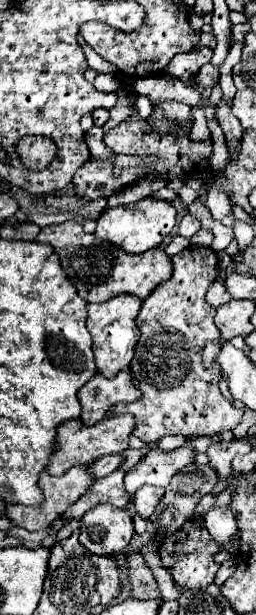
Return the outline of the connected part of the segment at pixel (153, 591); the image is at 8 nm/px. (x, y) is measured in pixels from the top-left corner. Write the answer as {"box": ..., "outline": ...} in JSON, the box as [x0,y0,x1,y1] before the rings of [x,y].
{"box":[123,553,161,599],"outline":[[[127,553],[127,555],[123,555],[123,559],[125,559],[125,563],[133,563],[127,567],[131,597],[135,597],[135,599],[161,599],[161,591],[157,587],[157,581],[155,581],[149,565],[143,561],[141,553]]]}

